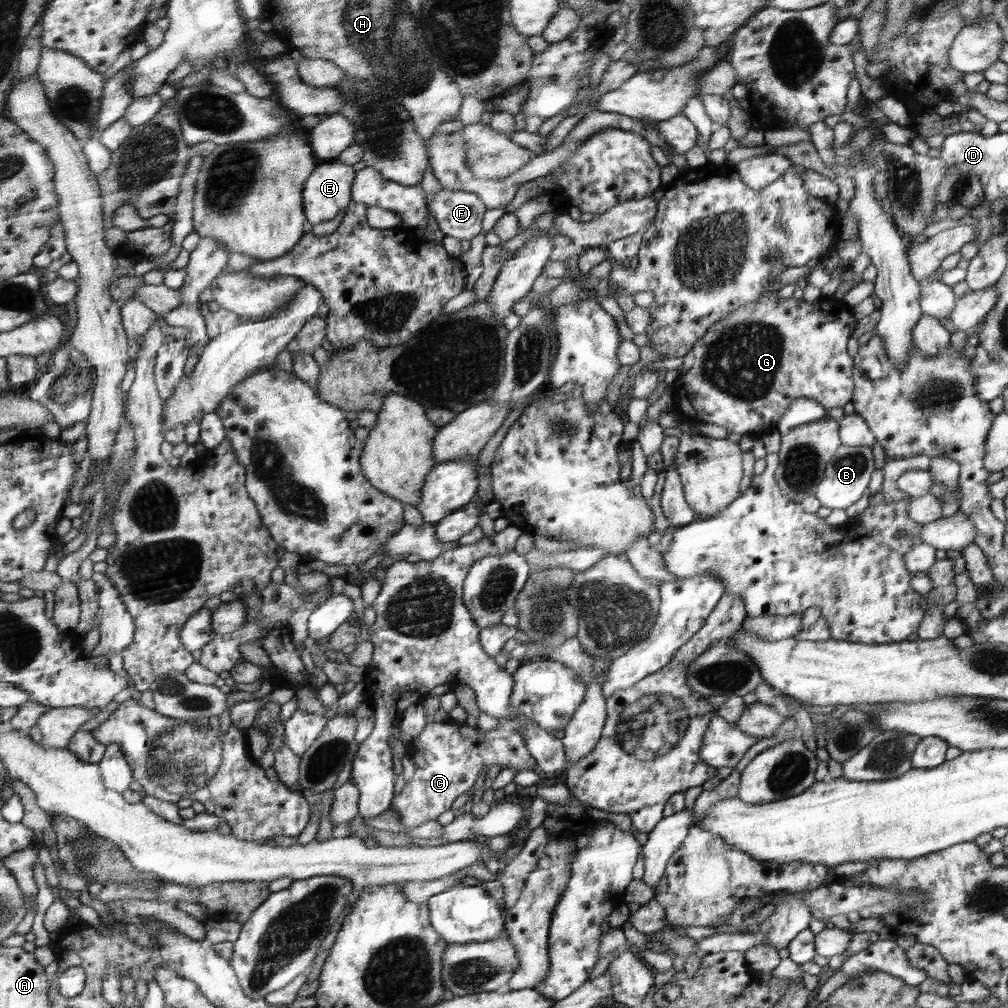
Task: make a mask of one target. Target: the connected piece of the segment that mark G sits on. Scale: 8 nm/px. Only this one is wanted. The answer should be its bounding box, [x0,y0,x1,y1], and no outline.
[677,257,856,434]

